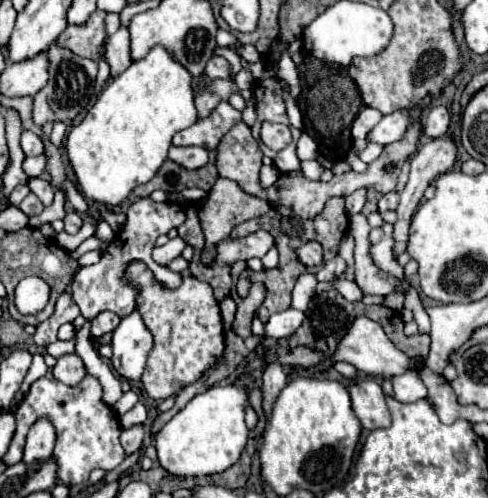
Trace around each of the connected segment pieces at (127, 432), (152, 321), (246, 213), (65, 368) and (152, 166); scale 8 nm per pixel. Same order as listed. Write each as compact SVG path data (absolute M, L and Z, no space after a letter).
M134 425L130 429L124 429L120 435L120 443L122 443L126 455L136 453L142 447L142 441L144 441L144 427L142 425Z
M130 261L126 265L124 283L138 289L136 311L142 315L144 325L154 337L154 347L148 355L142 383L148 397L162 401L194 383L216 359L222 357L224 333L218 301L212 287L198 281L194 275L184 277L182 285L176 289L160 285L148 265L142 261Z
M218 179L214 183L214 187L210 189L206 201L202 203L200 207L200 225L204 229L204 235L206 235L206 253L210 257L212 253L212 247L220 241L224 241L230 231L238 225L238 223L244 223L246 219L252 219L252 217L258 217L258 215L264 215L266 211L270 211L270 203L258 199L258 197L252 197L248 193L244 193L234 181L230 179Z
M68 353L56 361L52 375L54 375L54 379L58 379L66 385L78 385L86 375L86 367L76 353Z
M154 47L144 59L134 61L122 75L108 81L108 87L98 95L86 117L72 127L66 141L68 161L76 173L78 189L86 199L104 203L108 207L120 205L128 199L134 187L148 183L156 175L156 171L168 157L174 133L190 127L190 123L194 123L196 119L190 83L192 75L180 63L174 63L174 59L170 59L170 55L162 51L162 47Z

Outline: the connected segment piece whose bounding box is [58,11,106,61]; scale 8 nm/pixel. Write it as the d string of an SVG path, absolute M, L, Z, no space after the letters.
M96 11L90 17L90 23L86 23L86 27L74 27L68 25L66 31L60 35L58 43L62 43L64 47L70 47L76 55L82 57L90 57L90 59L100 59L98 47L104 41L104 11Z

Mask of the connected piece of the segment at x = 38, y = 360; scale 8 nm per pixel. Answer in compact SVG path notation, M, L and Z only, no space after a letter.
M34 355L32 367L28 369L28 375L26 375L26 379L24 379L24 383L22 383L22 387L20 387L20 393L14 397L12 409L14 409L14 407L20 403L22 395L26 393L26 387L30 387L30 383L32 383L34 379L40 379L40 377L44 377L44 375L46 375L46 371L48 371L48 367L46 367L46 363L44 363L44 357L42 357L42 355Z

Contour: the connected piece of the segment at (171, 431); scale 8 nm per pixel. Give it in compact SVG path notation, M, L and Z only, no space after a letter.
M216 385L196 395L154 435L158 463L178 477L214 475L234 465L248 439L248 427L244 423L246 403L246 389L236 385Z

